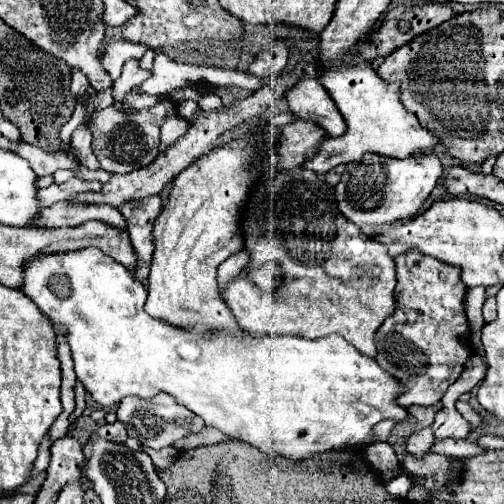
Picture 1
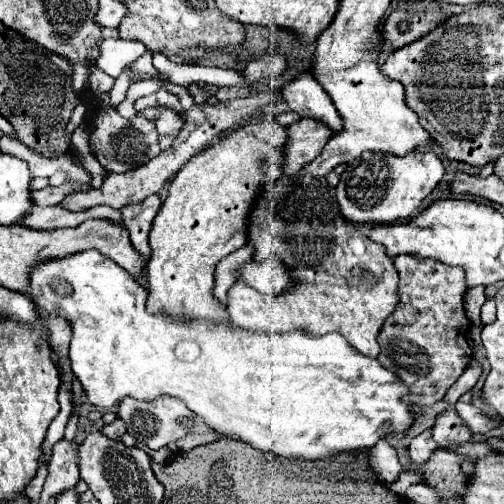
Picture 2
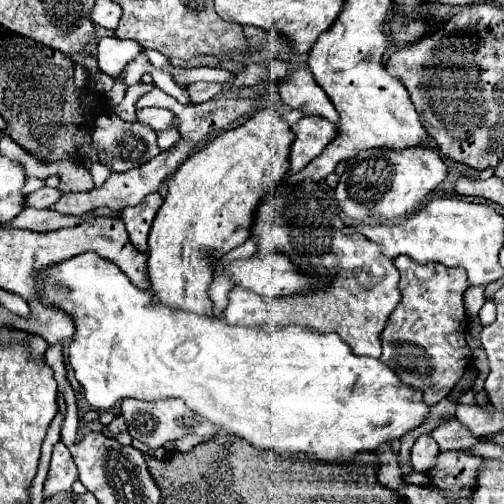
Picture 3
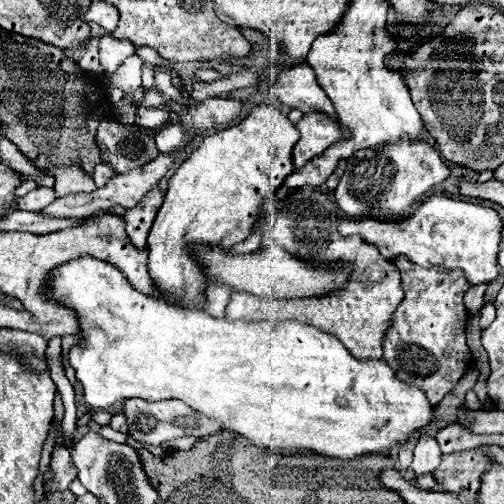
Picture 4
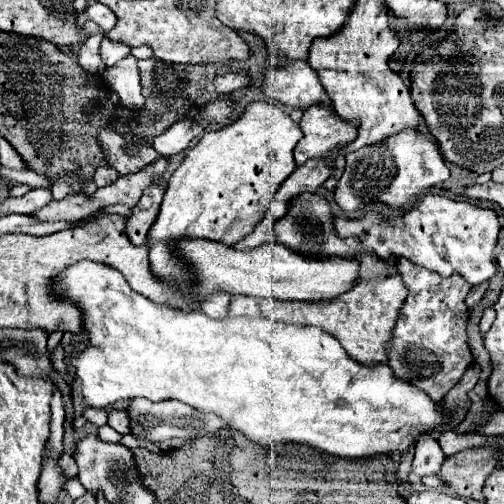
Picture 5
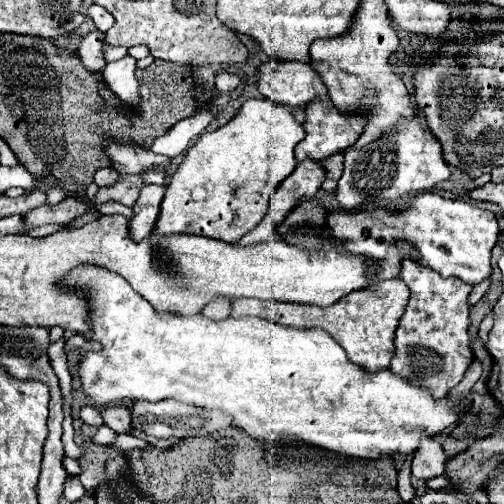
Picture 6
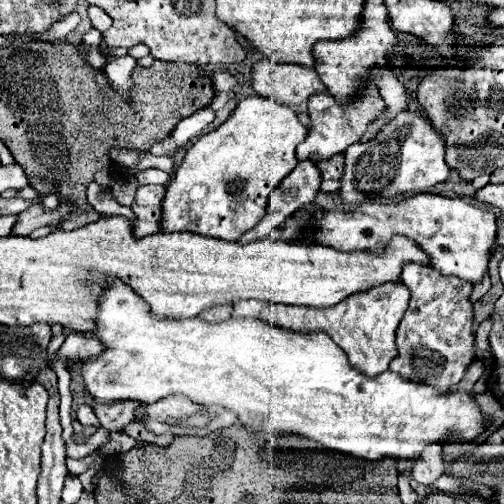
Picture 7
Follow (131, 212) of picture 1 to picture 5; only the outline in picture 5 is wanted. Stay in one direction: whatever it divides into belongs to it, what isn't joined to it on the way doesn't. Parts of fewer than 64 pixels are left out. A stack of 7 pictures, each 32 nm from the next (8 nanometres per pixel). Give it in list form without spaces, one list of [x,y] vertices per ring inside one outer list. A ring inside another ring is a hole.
[[[158,184],[154,188],[148,188],[144,192],[144,198],[140,198],[140,210],[132,210],[126,218],[126,234],[132,240],[132,244],[140,246],[146,240],[148,230],[158,216],[158,204],[162,196],[164,190]]]

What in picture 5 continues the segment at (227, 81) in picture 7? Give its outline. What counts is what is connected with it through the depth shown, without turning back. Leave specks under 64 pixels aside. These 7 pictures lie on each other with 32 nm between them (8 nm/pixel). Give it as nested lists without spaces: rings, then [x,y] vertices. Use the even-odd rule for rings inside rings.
[[[246,72],[222,74],[222,76],[216,76],[216,80],[214,80],[214,88],[218,94],[228,94],[228,92],[234,92],[238,88],[246,88],[250,84],[252,84],[252,78]]]

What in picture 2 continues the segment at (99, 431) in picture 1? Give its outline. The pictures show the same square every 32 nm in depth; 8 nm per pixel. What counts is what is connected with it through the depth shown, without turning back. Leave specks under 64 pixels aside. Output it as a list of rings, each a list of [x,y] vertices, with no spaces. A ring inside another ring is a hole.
[[[114,420],[112,424],[108,424],[108,426],[102,426],[100,428],[100,432],[106,436],[106,438],[110,438],[110,440],[122,440],[122,436],[126,434],[126,428],[124,428],[124,422],[122,420]]]

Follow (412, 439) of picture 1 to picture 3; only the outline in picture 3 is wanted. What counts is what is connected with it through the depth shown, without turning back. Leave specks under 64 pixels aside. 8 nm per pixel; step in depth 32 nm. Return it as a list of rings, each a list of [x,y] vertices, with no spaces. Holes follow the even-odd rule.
[[[422,434],[416,438],[412,452],[410,452],[410,460],[412,460],[412,468],[416,472],[426,472],[428,468],[434,466],[434,458],[440,452],[438,444],[434,442],[434,438],[430,434]]]

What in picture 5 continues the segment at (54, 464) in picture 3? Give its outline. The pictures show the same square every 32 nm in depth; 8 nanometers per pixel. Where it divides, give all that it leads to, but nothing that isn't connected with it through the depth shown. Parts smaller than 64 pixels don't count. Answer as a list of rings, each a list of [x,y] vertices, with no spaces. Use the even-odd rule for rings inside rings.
[[[64,450],[58,454],[58,458],[56,458],[56,464],[58,464],[60,472],[62,472],[62,488],[64,488],[68,480],[76,478],[76,474],[78,474],[78,466],[76,466],[74,458],[72,458],[68,452],[64,452]]]

